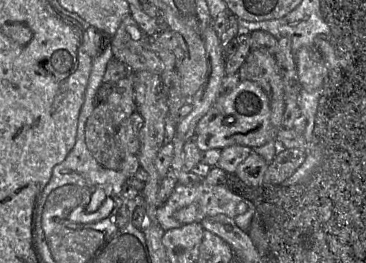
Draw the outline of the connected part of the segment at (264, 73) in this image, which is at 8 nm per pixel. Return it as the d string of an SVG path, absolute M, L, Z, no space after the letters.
M251 50L238 75L240 81L248 80L259 84L269 99L271 124L277 129L283 127L285 94L275 56L266 51Z

